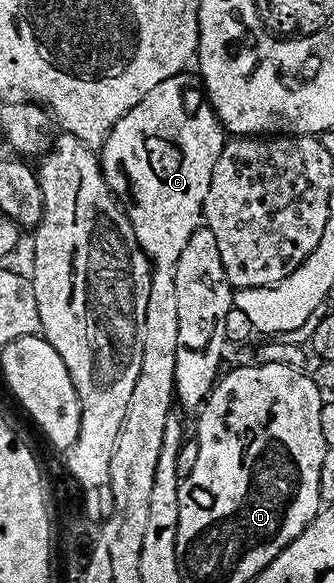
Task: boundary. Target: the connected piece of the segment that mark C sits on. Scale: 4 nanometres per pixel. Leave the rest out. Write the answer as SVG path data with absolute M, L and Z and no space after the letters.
M183 74L175 75L170 81L162 81L162 85L148 94L125 119L118 121L102 148L104 180L112 188L113 195L128 195L132 204L126 207L126 214L132 224L135 242L139 250L144 250L160 269L175 268L186 245L202 227L204 198L210 193L210 181L226 142L225 128L217 119L205 92L197 84L196 88L188 83L188 78L187 74Z

